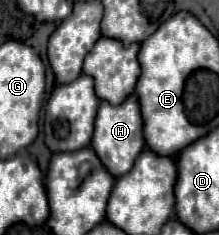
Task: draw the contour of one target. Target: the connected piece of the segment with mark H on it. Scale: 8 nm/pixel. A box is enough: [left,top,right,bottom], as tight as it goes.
[90,96,144,178]

